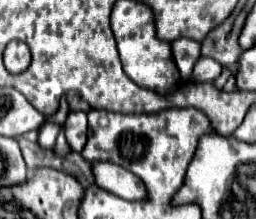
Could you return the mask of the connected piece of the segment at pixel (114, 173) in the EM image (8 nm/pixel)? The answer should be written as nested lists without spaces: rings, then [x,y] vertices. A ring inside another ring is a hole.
[[[94,162],[94,176],[96,176],[96,184],[120,198],[126,198],[130,202],[138,200],[138,198],[146,198],[146,188],[144,182],[130,174],[126,168],[118,166],[118,164],[110,164],[110,162]]]

